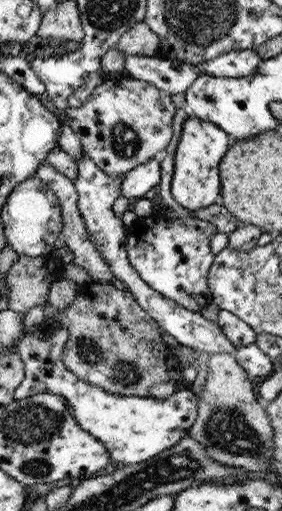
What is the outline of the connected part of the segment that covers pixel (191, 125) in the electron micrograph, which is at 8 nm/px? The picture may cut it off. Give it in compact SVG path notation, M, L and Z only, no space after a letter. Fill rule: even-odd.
M191 115L188 120L184 120L180 140L174 154L171 180L171 196L179 206L197 214L202 208L216 203L216 199L221 195L219 164L224 154L228 152L228 140L229 133L208 120L200 120Z

